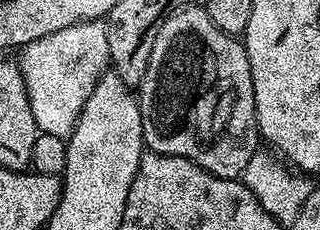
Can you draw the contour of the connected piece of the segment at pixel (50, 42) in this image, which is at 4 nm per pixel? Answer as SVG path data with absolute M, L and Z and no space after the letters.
M80 21L77 25L63 27L63 31L43 35L43 39L35 39L20 50L19 64L38 130L68 139L95 83L109 65L104 24L101 21Z

